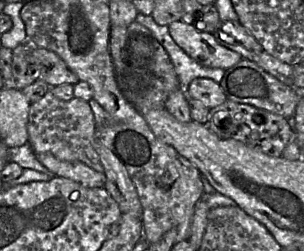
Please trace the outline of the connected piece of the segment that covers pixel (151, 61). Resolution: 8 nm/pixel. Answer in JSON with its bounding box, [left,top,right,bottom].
[109,21,180,111]

